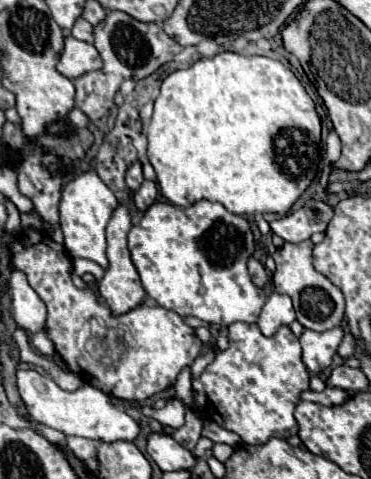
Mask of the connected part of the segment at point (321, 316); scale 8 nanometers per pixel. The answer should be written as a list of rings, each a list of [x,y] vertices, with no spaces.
[[[304,240],[298,244],[286,242],[282,248],[278,248],[272,254],[272,258],[276,262],[276,270],[272,274],[272,284],[278,294],[286,294],[292,298],[294,310],[296,310],[296,320],[304,328],[324,332],[324,330],[330,330],[330,328],[342,324],[344,296],[338,286],[334,286],[326,276],[316,272],[316,268],[312,266],[312,246],[314,246],[312,240]]]

